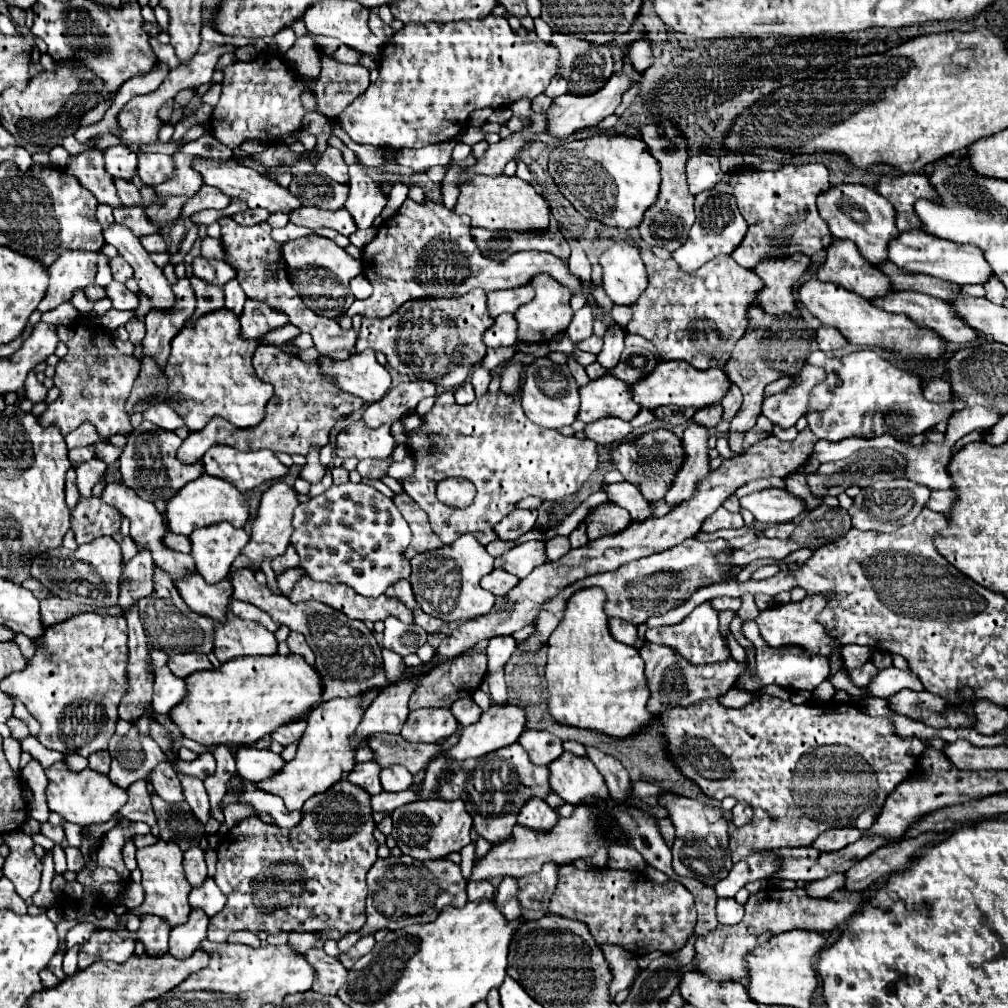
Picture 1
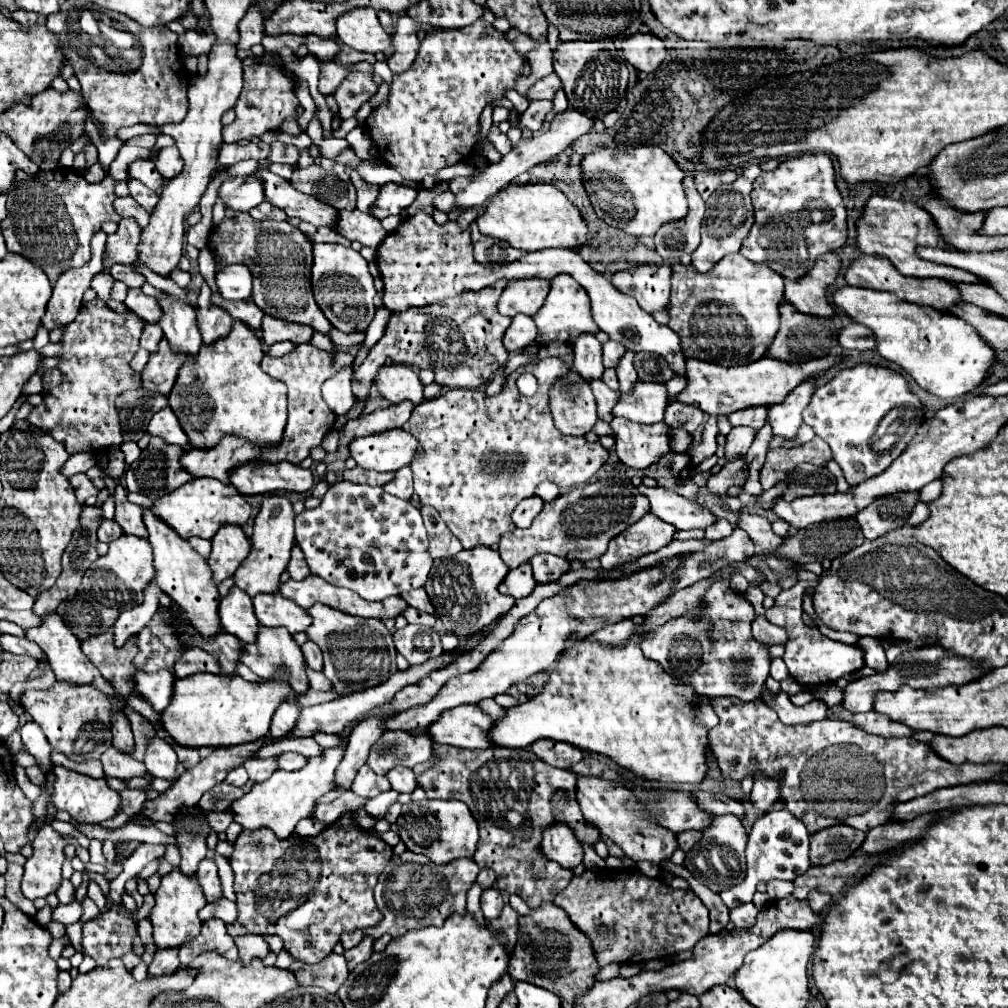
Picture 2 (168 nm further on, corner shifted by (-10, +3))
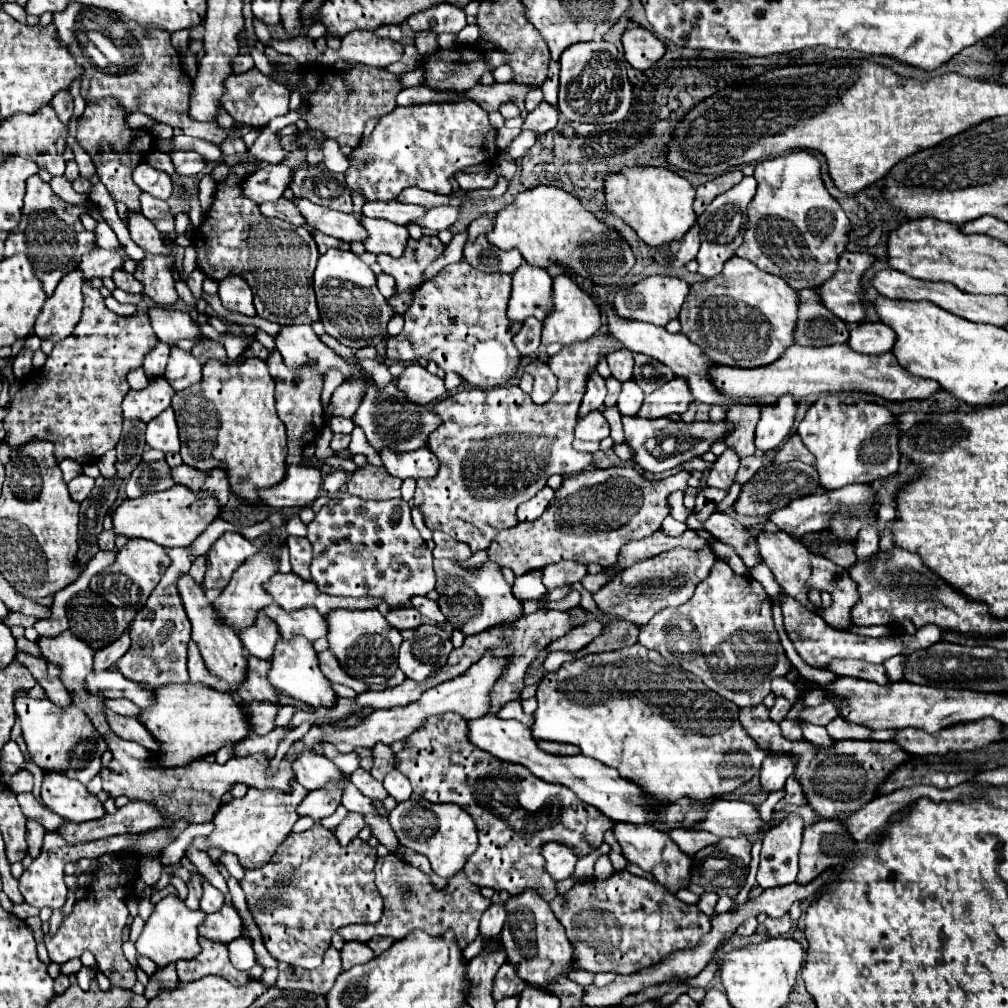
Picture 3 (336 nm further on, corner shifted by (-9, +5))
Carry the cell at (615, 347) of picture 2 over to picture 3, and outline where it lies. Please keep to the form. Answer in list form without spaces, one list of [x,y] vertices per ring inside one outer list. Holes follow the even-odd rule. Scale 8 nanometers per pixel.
[[[619,349],[607,357],[609,369],[617,381],[633,379],[633,353],[629,349]]]

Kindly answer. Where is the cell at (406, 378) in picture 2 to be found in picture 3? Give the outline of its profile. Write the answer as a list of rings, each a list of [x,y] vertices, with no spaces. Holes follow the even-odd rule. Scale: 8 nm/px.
[[[411,363],[405,369],[397,387],[403,393],[407,393],[409,401],[413,401],[417,405],[431,405],[447,393],[447,389],[443,385],[443,379],[439,375],[429,373],[419,363]]]

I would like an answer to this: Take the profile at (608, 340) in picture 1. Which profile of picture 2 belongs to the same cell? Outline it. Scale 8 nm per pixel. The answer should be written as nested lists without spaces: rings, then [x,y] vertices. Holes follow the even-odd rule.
[[[626,351],[620,357],[620,363],[616,365],[616,373],[618,373],[618,381],[620,381],[620,391],[630,391],[632,385],[638,381],[636,369],[632,365],[632,359],[634,359],[634,353]]]

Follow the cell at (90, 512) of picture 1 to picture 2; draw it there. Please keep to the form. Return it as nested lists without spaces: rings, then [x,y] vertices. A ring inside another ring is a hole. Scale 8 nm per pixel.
[[[102,519],[100,527],[98,527],[98,539],[104,543],[110,543],[114,539],[118,539],[122,535],[122,527],[116,523],[116,519]]]

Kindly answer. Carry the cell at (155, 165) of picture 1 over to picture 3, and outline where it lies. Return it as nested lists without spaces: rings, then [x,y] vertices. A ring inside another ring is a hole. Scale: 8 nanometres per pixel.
[[[173,151],[171,159],[173,159],[177,173],[187,175],[187,177],[201,173],[207,167],[207,159],[197,151]]]

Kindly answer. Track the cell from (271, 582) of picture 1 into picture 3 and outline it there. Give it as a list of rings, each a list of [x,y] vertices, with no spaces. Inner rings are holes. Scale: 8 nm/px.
[[[269,605],[263,609],[267,617],[271,617],[283,635],[283,639],[291,639],[295,635],[303,635],[309,641],[317,641],[327,635],[327,621],[315,607],[303,607],[293,613],[283,611],[279,605]]]

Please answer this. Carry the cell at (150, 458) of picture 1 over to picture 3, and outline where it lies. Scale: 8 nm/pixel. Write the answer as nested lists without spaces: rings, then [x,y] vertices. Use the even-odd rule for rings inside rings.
[[[153,461],[153,463],[139,463],[137,469],[131,473],[125,493],[133,497],[141,497],[153,491],[171,489],[175,481],[171,479],[171,467],[167,461]]]

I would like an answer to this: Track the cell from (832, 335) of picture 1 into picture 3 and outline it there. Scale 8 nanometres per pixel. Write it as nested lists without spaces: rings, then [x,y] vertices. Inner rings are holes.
[[[861,323],[851,329],[849,337],[849,347],[857,353],[867,353],[867,355],[879,355],[887,353],[895,345],[895,331],[883,323]]]

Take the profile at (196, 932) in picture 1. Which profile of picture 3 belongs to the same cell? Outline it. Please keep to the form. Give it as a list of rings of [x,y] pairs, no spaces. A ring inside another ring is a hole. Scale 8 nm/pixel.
[[[205,937],[199,939],[199,945],[201,945],[201,953],[195,959],[191,959],[191,961],[177,961],[177,965],[175,965],[181,983],[197,981],[197,979],[203,979],[205,975],[223,977],[235,987],[243,987],[247,981],[251,981],[249,973],[237,971],[231,965],[231,961],[227,957],[227,945],[209,941]]]

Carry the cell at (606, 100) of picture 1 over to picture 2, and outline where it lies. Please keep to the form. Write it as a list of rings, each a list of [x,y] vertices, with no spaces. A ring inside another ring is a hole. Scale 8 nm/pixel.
[[[568,107],[564,113],[558,113],[550,125],[550,129],[542,135],[534,135],[532,139],[520,139],[520,143],[516,147],[512,147],[512,151],[508,155],[502,157],[500,163],[494,163],[494,167],[488,167],[478,176],[471,177],[454,177],[452,181],[448,181],[448,187],[452,189],[452,193],[456,195],[456,205],[458,209],[466,209],[466,207],[482,207],[492,197],[494,193],[498,193],[500,189],[504,189],[508,183],[512,183],[512,179],[516,179],[520,173],[528,171],[530,167],[552,159],[554,155],[562,153],[572,141],[576,141],[578,137],[586,135],[592,131],[592,125],[596,123],[596,119],[584,115],[582,111],[576,111],[574,107]]]

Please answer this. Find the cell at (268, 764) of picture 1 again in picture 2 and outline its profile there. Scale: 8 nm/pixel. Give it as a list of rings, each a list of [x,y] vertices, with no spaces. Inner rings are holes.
[[[280,753],[276,755],[276,763],[278,763],[278,769],[282,771],[294,771],[306,765],[306,757],[300,753]]]

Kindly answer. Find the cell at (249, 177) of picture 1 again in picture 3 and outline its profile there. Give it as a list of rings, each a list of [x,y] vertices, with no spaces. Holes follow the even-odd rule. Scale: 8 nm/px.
[[[295,199],[295,205],[299,207],[301,215],[307,219],[307,225],[311,229],[317,229],[329,237],[353,243],[353,241],[363,241],[367,237],[367,231],[359,223],[355,215],[323,209],[321,205],[315,205],[307,199]]]

